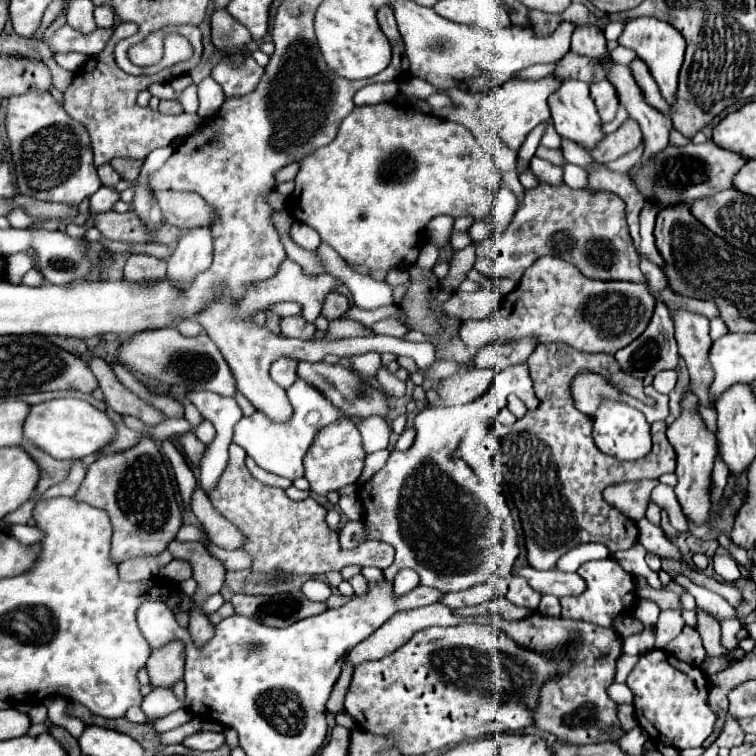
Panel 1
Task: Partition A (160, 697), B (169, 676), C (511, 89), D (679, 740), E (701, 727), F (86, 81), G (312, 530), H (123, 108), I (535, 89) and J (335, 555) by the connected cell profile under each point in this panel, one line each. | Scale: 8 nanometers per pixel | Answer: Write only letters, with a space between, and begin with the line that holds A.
A
B
C I
D E
F H
G J

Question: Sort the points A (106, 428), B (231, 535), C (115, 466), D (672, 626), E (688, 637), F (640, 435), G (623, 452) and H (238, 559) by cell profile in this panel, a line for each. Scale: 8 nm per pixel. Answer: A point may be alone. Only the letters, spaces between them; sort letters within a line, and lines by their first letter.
A
B
C
D
E
F G
H

